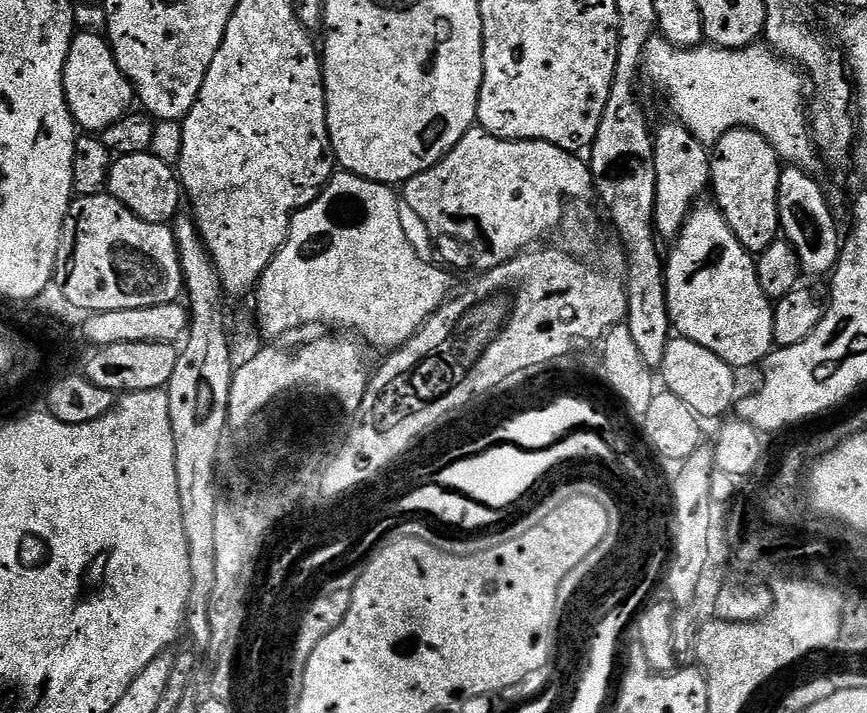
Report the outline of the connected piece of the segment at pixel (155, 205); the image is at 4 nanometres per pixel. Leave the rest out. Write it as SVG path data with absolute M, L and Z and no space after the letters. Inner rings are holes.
M151 151L135 152L129 156L117 155L108 175L107 191L134 214L138 214L138 218L151 224L175 221L182 208L182 189L173 165L162 162Z

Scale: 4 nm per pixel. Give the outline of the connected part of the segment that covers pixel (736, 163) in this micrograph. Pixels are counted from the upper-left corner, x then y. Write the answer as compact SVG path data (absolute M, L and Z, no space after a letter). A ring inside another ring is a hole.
M732 128L729 132L724 132L716 144L711 145L710 159L712 162L710 192L711 195L716 195L714 203L726 218L730 230L734 230L734 238L742 242L747 252L759 254L766 251L781 235L778 214L778 178L782 167L780 157L758 133L748 128Z

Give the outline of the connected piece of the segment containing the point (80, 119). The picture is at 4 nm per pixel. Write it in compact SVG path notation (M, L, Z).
M80 30L73 36L64 67L64 97L77 129L88 134L104 133L133 111L132 83L118 70L112 47L101 33Z

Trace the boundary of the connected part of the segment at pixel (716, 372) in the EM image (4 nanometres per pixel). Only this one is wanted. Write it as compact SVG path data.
M683 338L669 339L658 372L659 375L664 375L663 387L682 398L682 402L686 402L686 406L690 406L690 410L705 421L712 420L715 416L727 417L737 403L737 369L718 358L718 354L706 350L706 346L698 346L698 342Z

